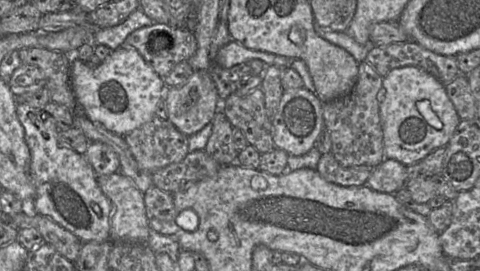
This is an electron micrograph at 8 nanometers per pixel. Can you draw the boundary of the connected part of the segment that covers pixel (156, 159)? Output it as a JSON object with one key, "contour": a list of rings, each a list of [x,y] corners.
{"contour":[[[156,115],[123,136],[138,165],[150,173],[183,160],[189,153],[188,137]]]}

